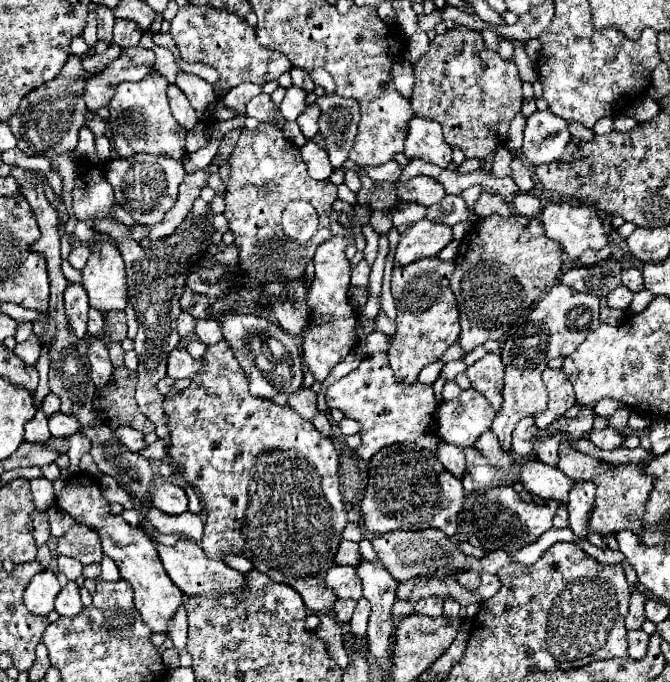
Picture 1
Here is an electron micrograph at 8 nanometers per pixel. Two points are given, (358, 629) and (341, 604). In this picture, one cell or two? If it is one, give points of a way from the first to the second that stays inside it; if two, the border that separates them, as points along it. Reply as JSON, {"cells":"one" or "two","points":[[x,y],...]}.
{"cells":"two","points":[[349,624],[352,615],[354,614],[354,609],[356,608],[357,602]]}

